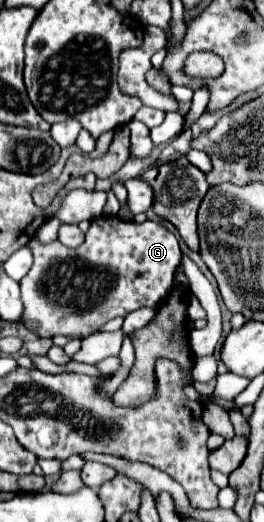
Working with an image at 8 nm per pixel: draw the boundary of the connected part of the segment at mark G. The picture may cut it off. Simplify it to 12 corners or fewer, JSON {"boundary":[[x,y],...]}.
{"boundary":[[149,219],[91,221],[85,243],[31,239],[21,323],[89,337],[157,307],[181,261]]}

